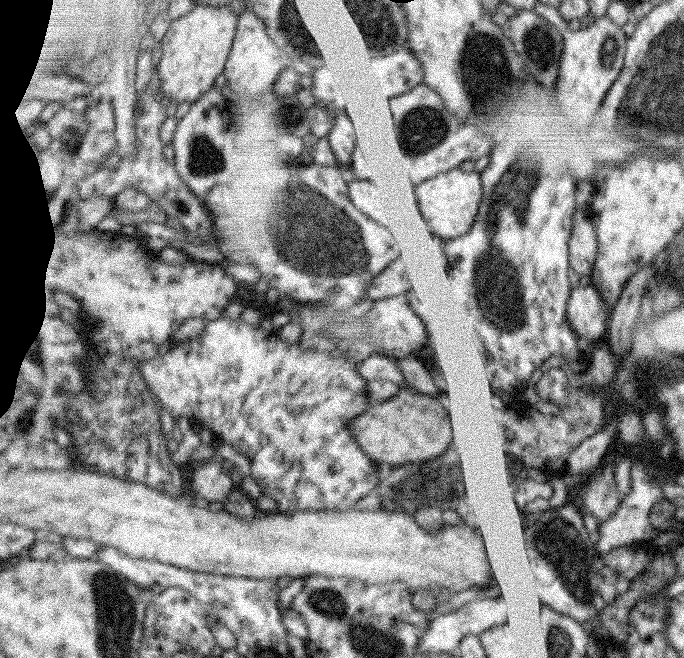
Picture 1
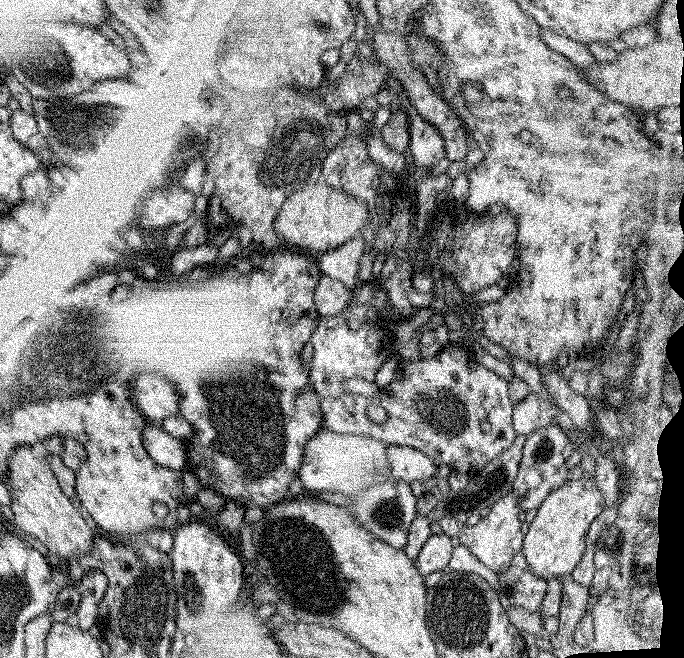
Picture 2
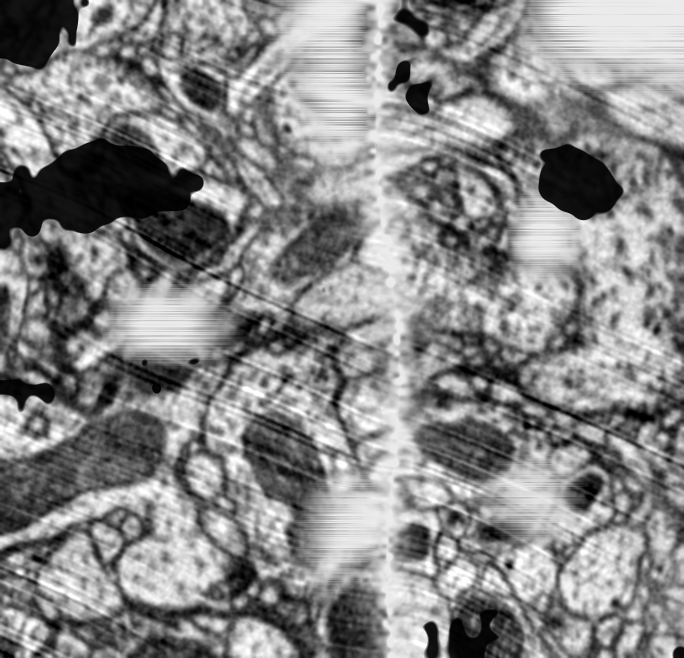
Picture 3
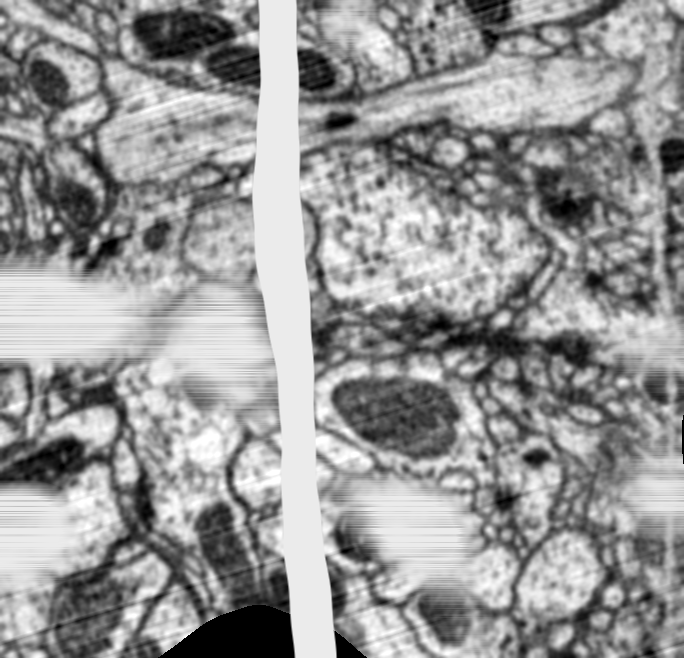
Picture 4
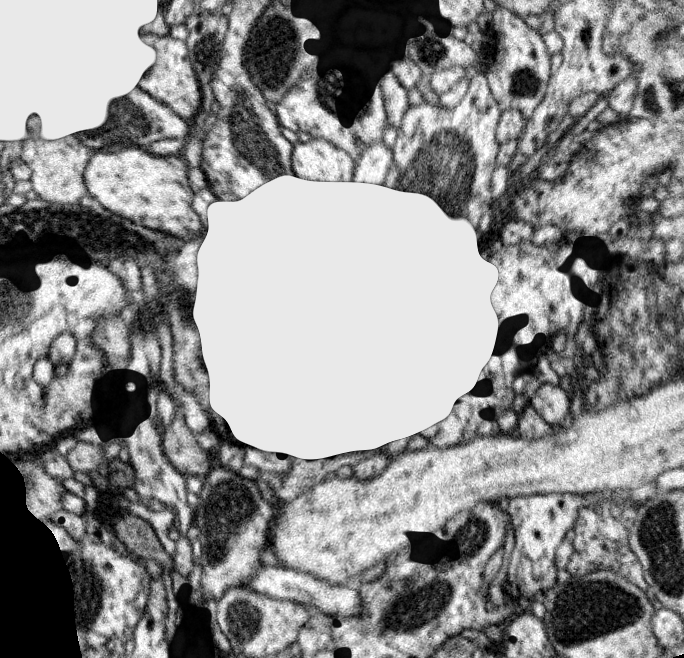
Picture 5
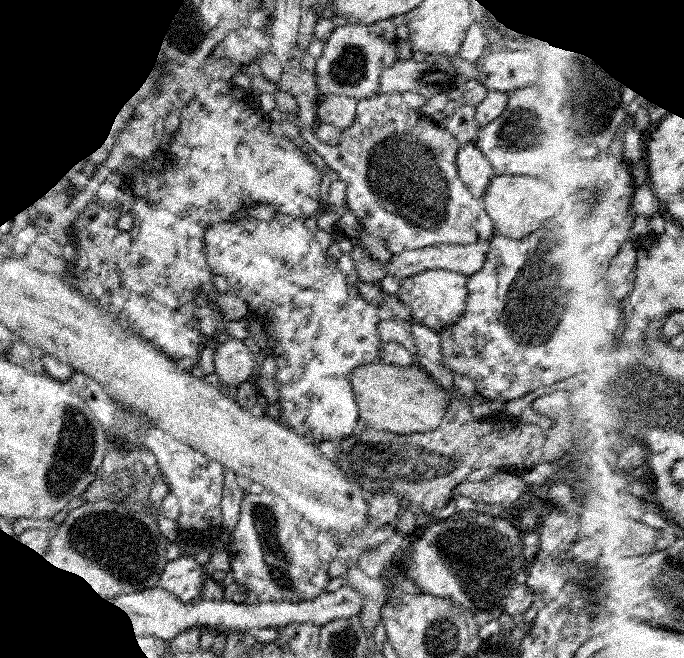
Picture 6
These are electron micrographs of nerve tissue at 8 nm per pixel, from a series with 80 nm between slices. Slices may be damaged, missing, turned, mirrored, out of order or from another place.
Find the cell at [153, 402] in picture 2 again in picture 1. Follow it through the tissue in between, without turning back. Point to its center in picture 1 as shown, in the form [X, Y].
[586, 312]

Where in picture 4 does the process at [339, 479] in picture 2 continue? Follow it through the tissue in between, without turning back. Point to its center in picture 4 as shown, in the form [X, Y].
[262, 476]

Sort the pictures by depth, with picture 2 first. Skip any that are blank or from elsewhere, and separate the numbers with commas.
2, 3, 6, 1, 5, 4

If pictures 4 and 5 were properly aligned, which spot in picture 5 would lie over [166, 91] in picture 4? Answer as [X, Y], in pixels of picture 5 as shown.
[358, 570]

